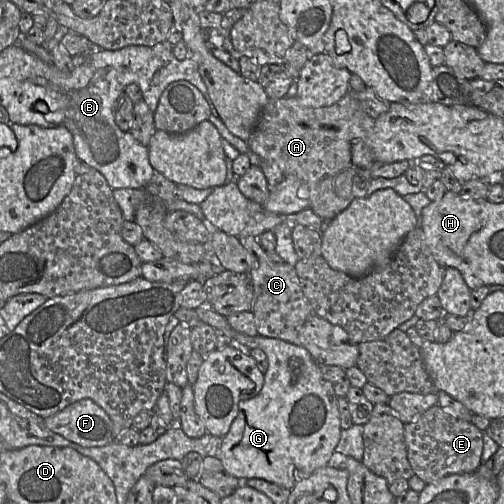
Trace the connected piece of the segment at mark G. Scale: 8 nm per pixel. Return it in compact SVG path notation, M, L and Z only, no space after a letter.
M202 305L195 311L202 322L215 330L221 330L235 345L246 350L261 349L268 360L268 369L264 373L261 391L257 396L239 402L238 414L229 432L221 440L218 457L225 470L243 481L251 478L263 479L291 490L297 482L309 477L315 470L334 465L332 457L342 430L337 396L332 384L323 377L320 366L307 349L278 338L248 336L237 332L229 325L225 316L214 311L209 305Z

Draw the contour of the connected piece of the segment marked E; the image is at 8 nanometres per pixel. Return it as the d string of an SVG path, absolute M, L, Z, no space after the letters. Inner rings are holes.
M435 405L405 424L404 438L408 461L426 484L451 474L473 473L481 465L483 432L469 421L457 418Z

